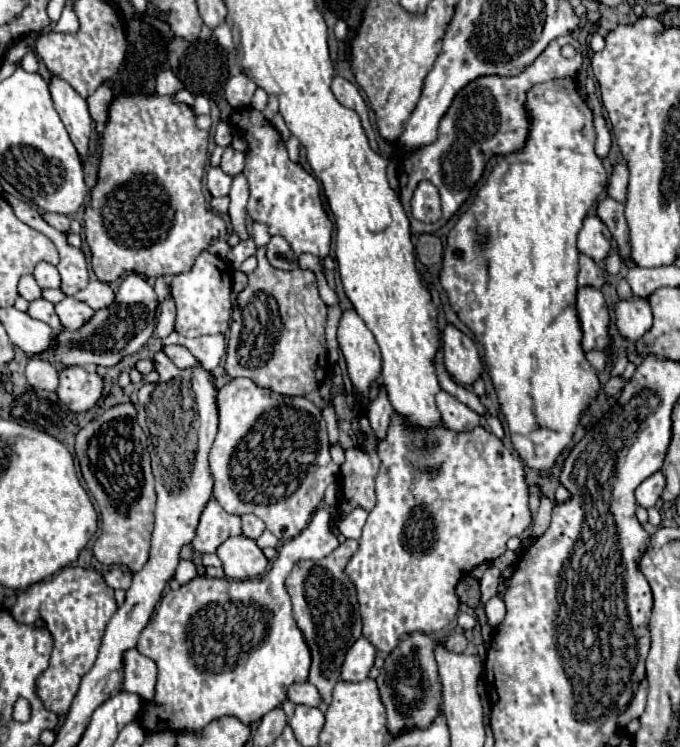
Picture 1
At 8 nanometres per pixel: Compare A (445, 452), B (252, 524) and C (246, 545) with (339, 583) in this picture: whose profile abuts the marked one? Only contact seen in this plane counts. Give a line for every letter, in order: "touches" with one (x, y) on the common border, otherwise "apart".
A: touches (355, 590)
B: apart
C: apart

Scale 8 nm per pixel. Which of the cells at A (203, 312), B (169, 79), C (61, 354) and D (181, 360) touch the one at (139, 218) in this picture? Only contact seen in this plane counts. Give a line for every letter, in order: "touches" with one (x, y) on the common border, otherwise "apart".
A: touches (191, 266)
B: touches (163, 94)
C: touches (138, 273)
D: apart

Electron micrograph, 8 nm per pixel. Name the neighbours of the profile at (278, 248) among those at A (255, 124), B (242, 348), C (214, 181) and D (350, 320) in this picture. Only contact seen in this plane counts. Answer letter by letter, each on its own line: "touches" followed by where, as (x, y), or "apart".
A: touches (287, 243)
B: touches (276, 267)
C: apart
D: apart

